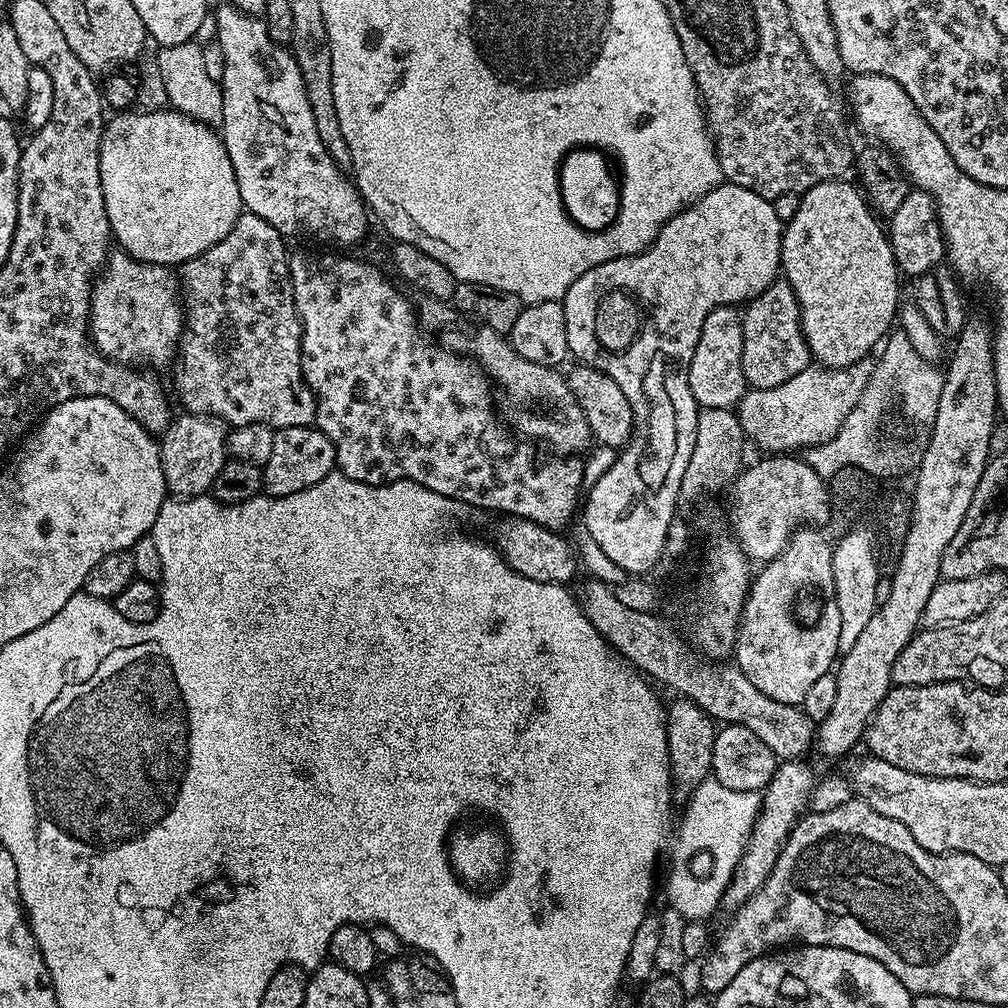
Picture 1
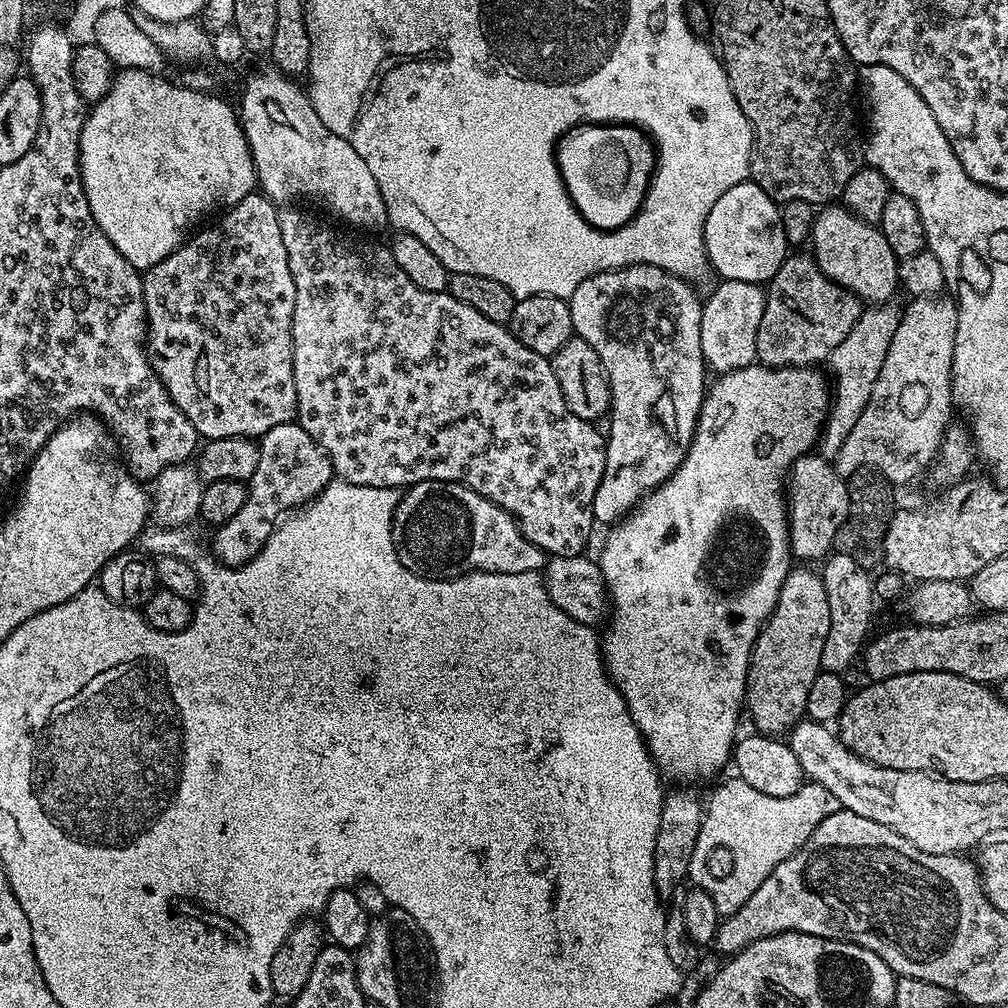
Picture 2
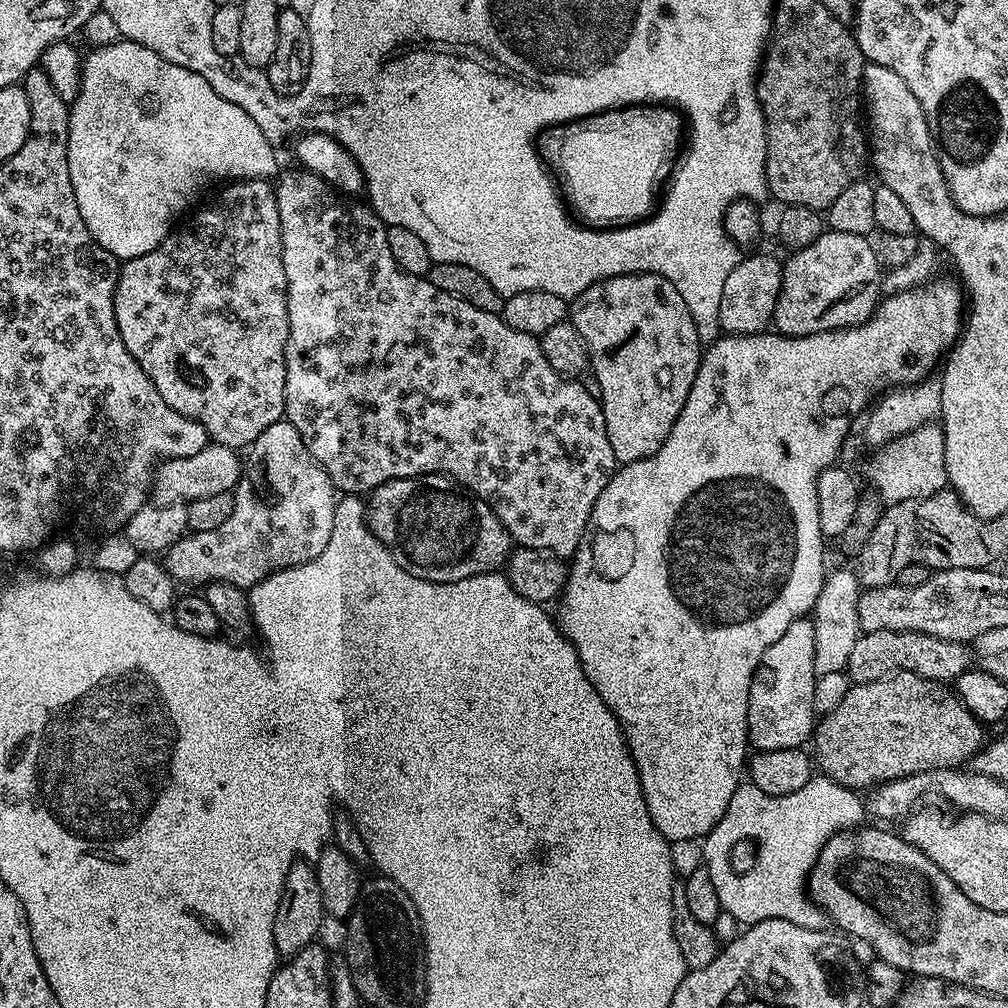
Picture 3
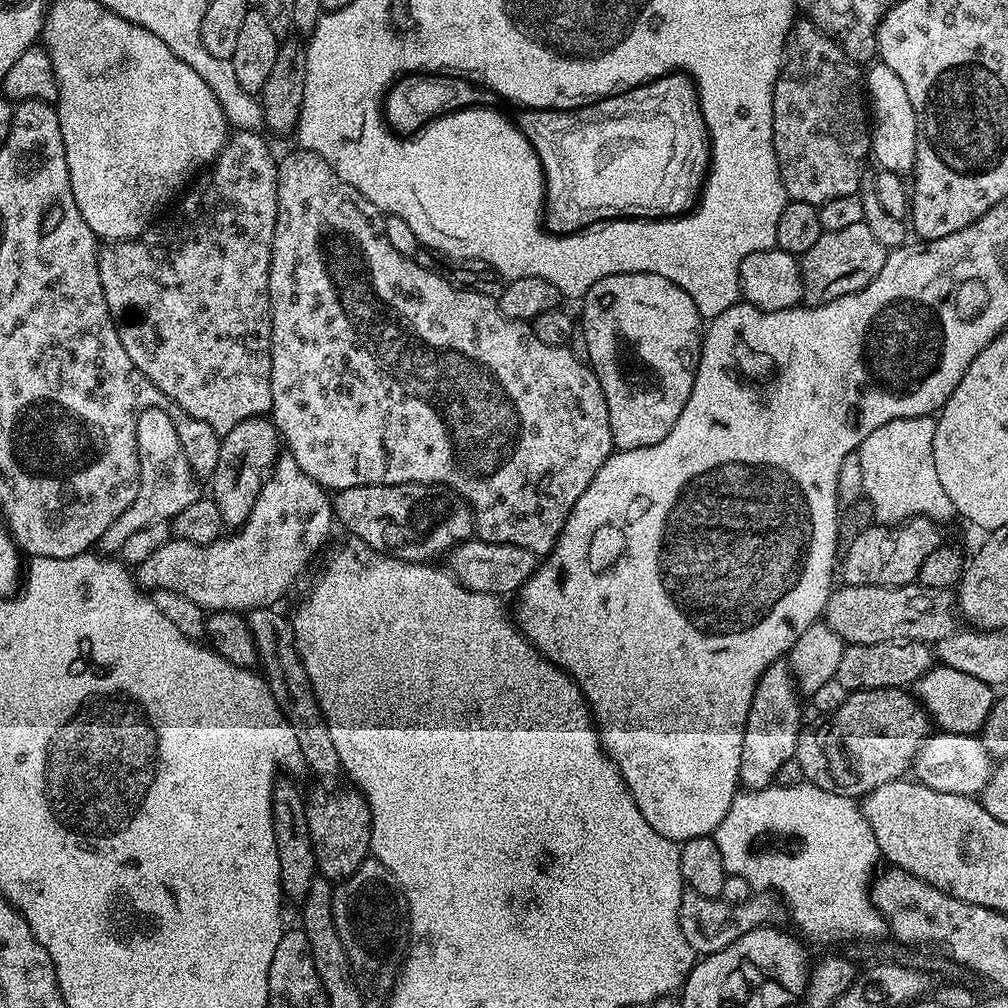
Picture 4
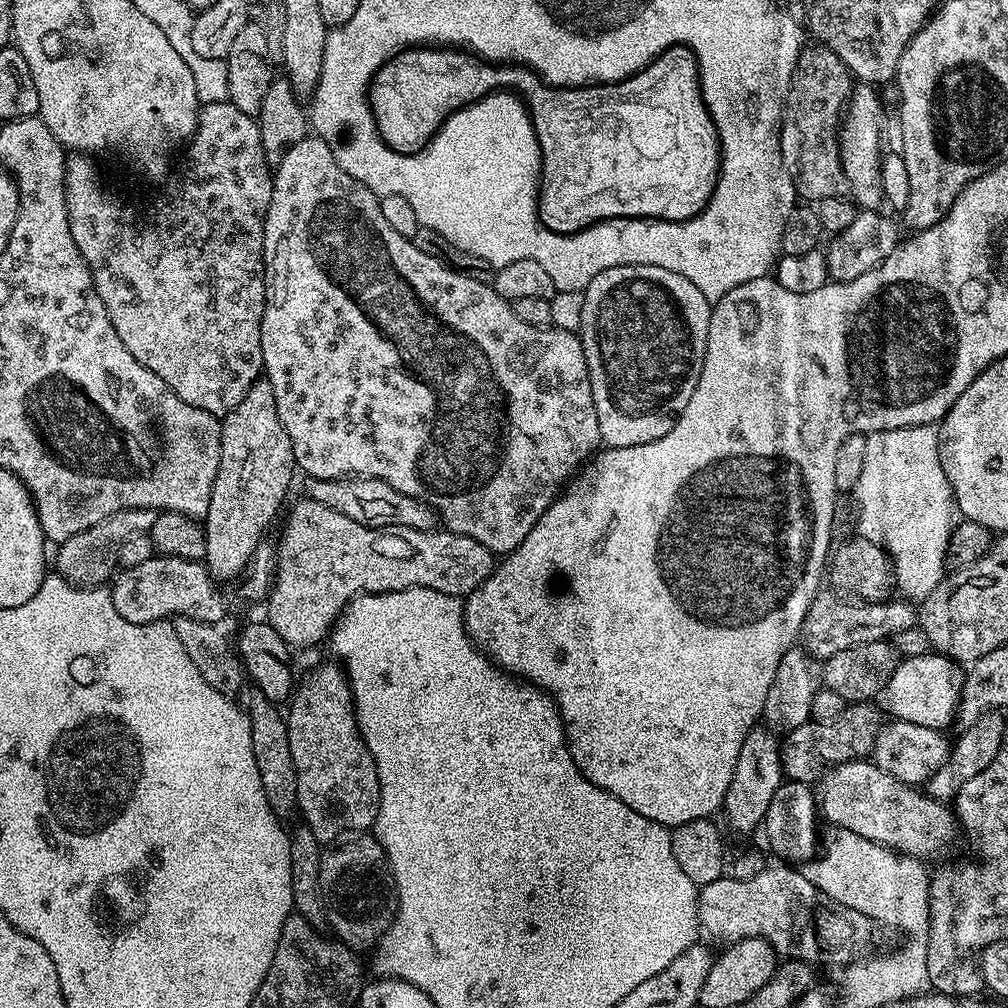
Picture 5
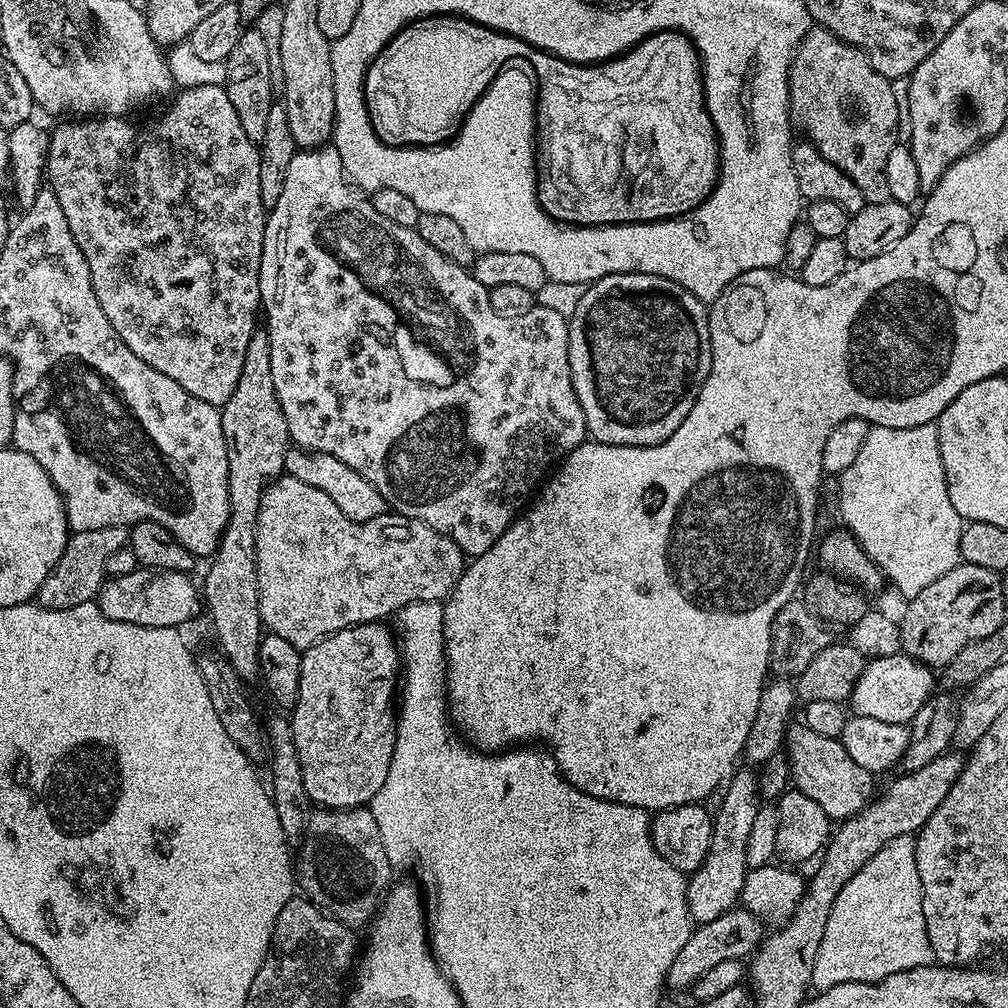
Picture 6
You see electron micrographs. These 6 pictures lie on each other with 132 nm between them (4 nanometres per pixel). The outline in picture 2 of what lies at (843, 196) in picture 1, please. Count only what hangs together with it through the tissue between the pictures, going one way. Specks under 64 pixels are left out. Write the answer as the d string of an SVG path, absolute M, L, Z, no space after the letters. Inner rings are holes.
M824 206L816 212L810 237L810 252L822 274L859 296L861 301L873 305L891 301L898 292L898 258L890 250L890 242L886 242L877 225L862 222L862 218L843 206L832 207L836 206Z

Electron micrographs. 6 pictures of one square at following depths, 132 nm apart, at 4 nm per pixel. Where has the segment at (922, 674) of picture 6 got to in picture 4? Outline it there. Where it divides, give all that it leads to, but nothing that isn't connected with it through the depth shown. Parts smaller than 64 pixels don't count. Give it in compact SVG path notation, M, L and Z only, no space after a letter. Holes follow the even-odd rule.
M934 666L914 685L914 695L924 705L931 723L941 732L975 736L984 729L986 718L992 709L997 693L986 682L959 670ZM937 724L937 725L936 725Z

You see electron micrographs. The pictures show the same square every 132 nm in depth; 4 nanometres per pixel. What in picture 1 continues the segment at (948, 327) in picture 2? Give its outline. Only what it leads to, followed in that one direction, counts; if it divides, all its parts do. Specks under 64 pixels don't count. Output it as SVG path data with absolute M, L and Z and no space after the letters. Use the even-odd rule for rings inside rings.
M899 330L893 331L883 341L879 352L880 361L875 361L872 377L869 378L869 384L866 386L866 390L863 391L862 398L858 399L857 406L854 407L850 416L846 418L836 436L830 438L825 444L807 449L806 459L808 465L822 477L830 478L834 474L838 474L838 470L842 470L843 468L860 468L872 478L877 478L876 476L900 476L903 472L909 471L908 473L911 473L913 471L914 452L912 456L911 446L908 444L899 444L896 440L888 440L885 442L883 448L880 445L880 427L884 424L884 415L899 400L904 403L904 416L906 419L913 420L916 424L931 426L938 414L938 402L942 399L944 373L939 367L936 369L937 365L933 361L922 358L922 354L918 354L918 350L914 350L910 338Z

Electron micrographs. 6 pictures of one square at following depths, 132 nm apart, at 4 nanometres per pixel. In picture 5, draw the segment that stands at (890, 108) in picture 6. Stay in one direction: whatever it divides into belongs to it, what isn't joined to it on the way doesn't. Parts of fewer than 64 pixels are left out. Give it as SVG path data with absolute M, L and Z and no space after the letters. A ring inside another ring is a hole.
M860 84L853 87L852 99L847 105L843 121L840 125L840 157L846 170L846 178L852 187L851 199L855 200L857 209L892 216L894 209L890 206L890 198L886 198L886 189L882 186L882 158L886 151L884 145L884 107L885 101L881 93L871 84Z

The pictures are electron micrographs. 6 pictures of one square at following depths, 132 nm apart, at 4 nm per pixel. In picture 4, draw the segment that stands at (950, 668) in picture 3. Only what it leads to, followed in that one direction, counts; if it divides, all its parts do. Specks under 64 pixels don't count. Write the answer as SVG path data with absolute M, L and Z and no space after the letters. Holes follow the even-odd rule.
M917 640L903 642L878 642L877 644L850 644L845 647L842 654L842 662L838 662L836 680L842 682L849 692L865 692L866 690L878 690L879 688L903 688L915 685L916 681L934 667L934 652L929 645L919 644Z

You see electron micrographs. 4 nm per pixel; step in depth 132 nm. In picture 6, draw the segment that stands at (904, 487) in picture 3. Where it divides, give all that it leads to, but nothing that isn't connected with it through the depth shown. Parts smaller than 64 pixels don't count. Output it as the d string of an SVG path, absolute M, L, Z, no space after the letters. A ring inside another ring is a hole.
M935 423L923 424L922 426L910 426L909 428L891 428L890 426L869 427L866 434L866 442L862 442L862 450L858 450L858 458L846 470L839 473L840 478L840 510L839 519L844 519L843 527L851 532L860 545L864 547L873 562L884 573L887 583L893 584L904 598L911 598L921 593L926 586L929 586L935 579L941 578L950 570L954 570L956 565L961 563L960 559L960 539L965 521L961 520L958 510L954 510L954 502L950 502L950 490L946 486L946 474L942 466L940 457L940 447L938 446L938 430Z

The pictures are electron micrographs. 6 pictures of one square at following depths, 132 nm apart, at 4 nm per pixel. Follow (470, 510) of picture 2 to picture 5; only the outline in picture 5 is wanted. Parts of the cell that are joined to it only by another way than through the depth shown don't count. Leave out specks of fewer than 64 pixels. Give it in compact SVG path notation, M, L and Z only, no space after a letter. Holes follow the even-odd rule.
M311 478L303 481L307 499L322 502L322 506L330 506L330 510L338 510L338 514L346 514L346 518L354 518L354 522L362 522L371 528L416 528L419 532L435 529L438 517L420 500L410 498L394 486L381 480L367 478L341 478L339 480L314 480Z

